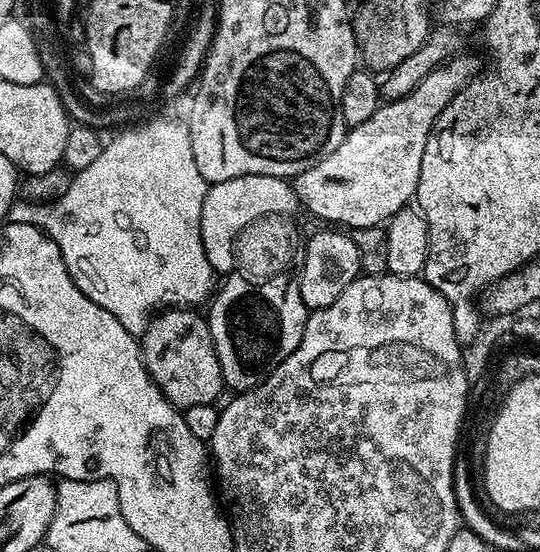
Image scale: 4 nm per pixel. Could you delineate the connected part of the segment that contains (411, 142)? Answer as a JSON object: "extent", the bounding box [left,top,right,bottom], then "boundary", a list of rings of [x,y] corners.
{"extent":[295,54,473,230],"boundary":[[[457,54],[430,74],[426,74],[426,78],[418,82],[416,89],[406,94],[406,98],[381,103],[379,110],[370,118],[366,118],[366,122],[356,128],[348,128],[338,150],[334,150],[314,166],[302,170],[302,174],[295,176],[296,197],[300,199],[303,211],[308,211],[320,220],[329,220],[332,223],[329,225],[343,226],[348,230],[380,226],[391,220],[392,215],[404,208],[416,195],[418,174],[422,170],[422,154],[436,126],[436,119],[473,80],[471,58]]]}

